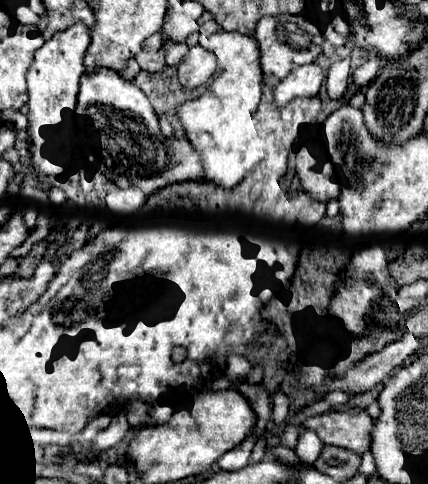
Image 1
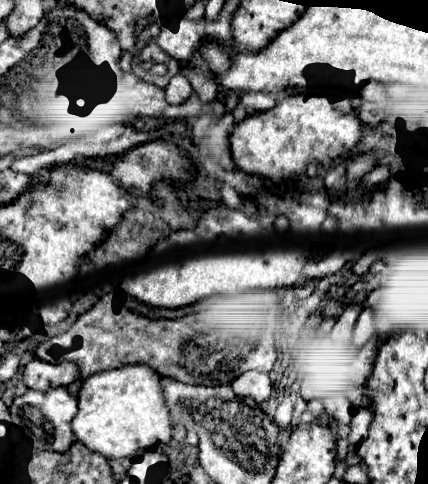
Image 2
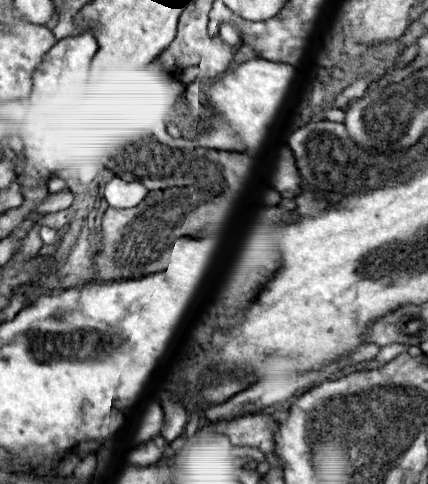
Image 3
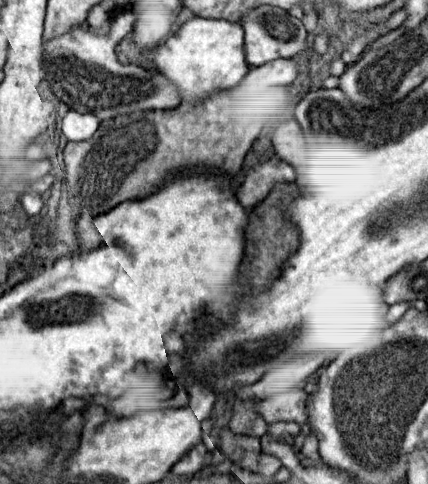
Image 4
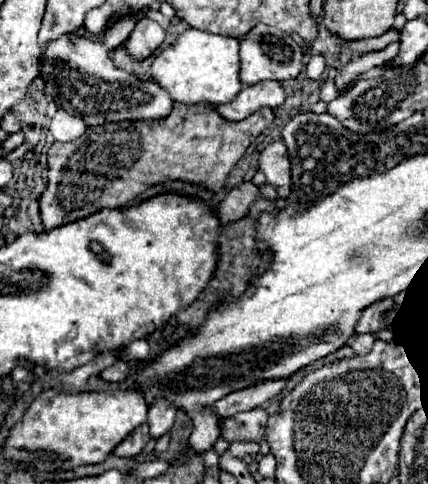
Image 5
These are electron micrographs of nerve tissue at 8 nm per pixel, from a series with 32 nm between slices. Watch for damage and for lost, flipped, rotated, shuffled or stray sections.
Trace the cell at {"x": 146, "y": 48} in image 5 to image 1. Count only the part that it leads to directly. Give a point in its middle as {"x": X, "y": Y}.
{"x": 198, "y": 66}

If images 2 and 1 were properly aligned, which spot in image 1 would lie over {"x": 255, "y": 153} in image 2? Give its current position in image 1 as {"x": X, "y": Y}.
{"x": 222, "y": 412}

